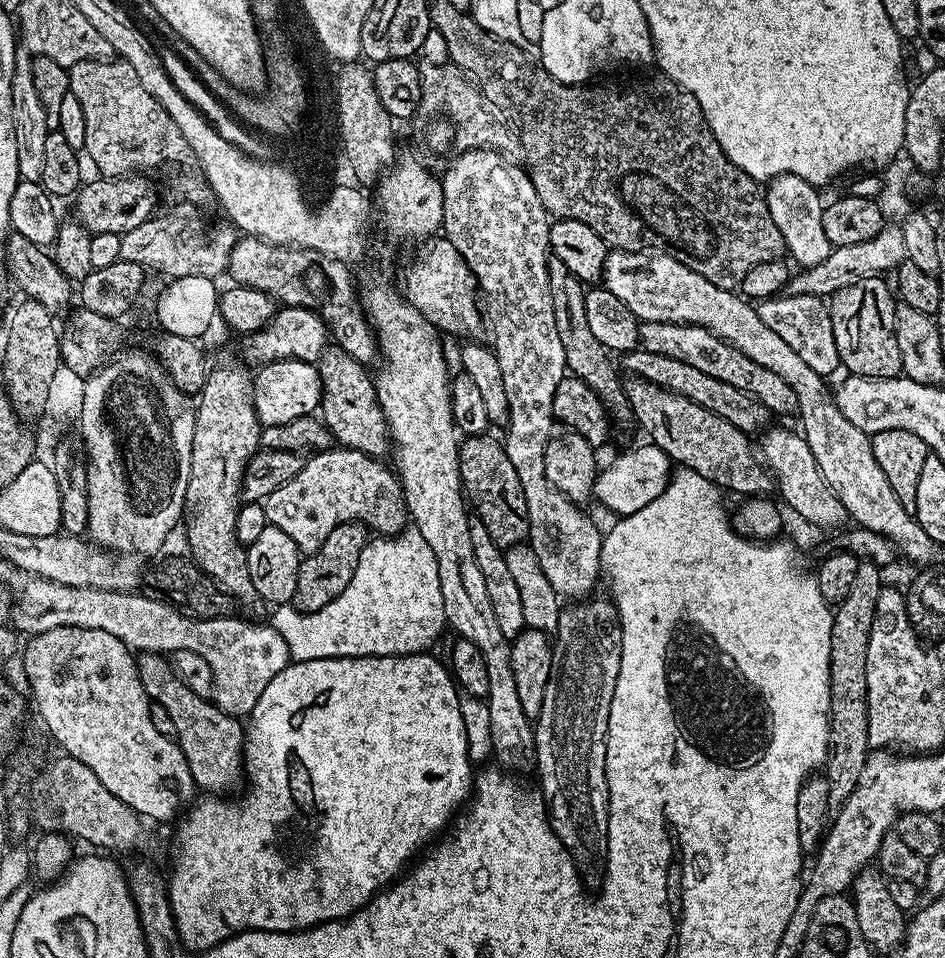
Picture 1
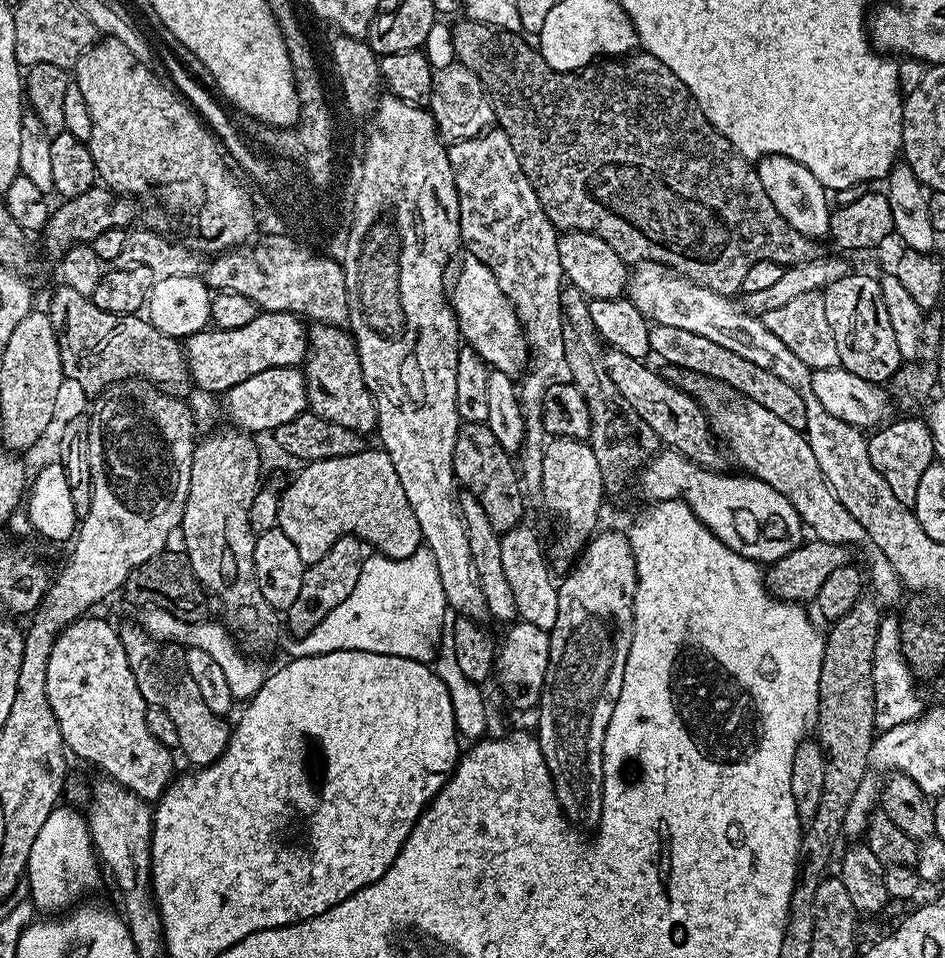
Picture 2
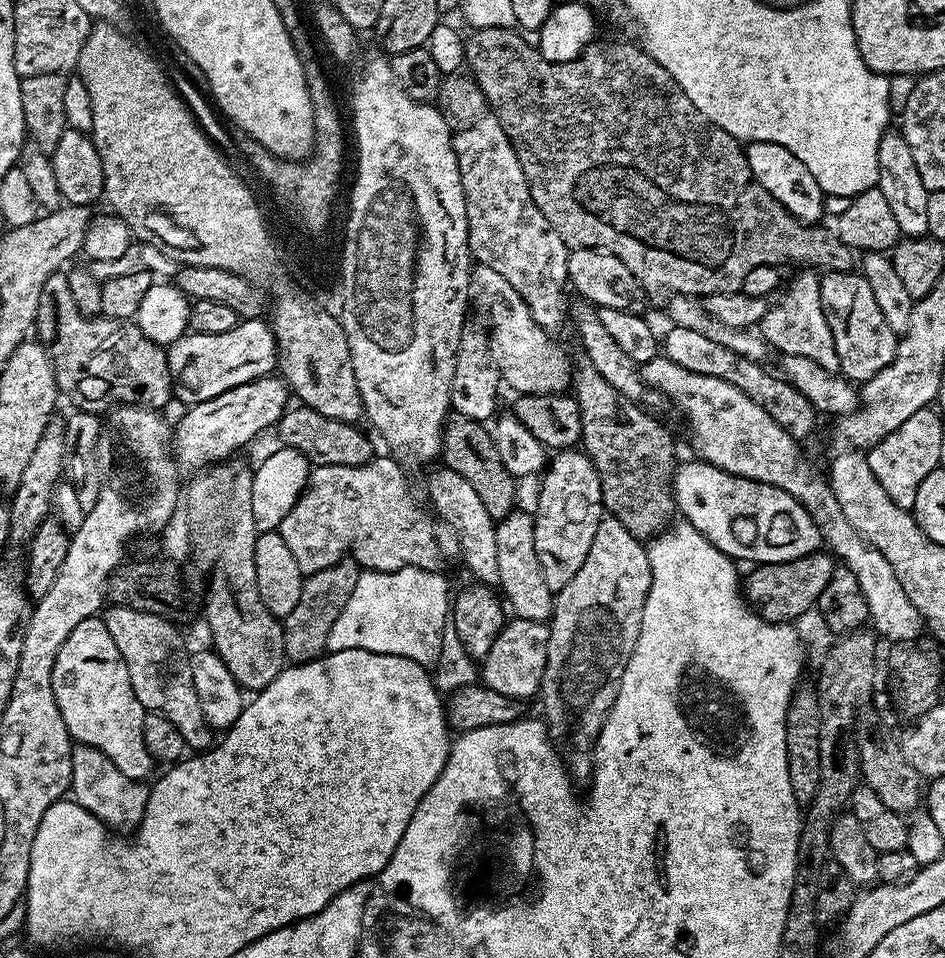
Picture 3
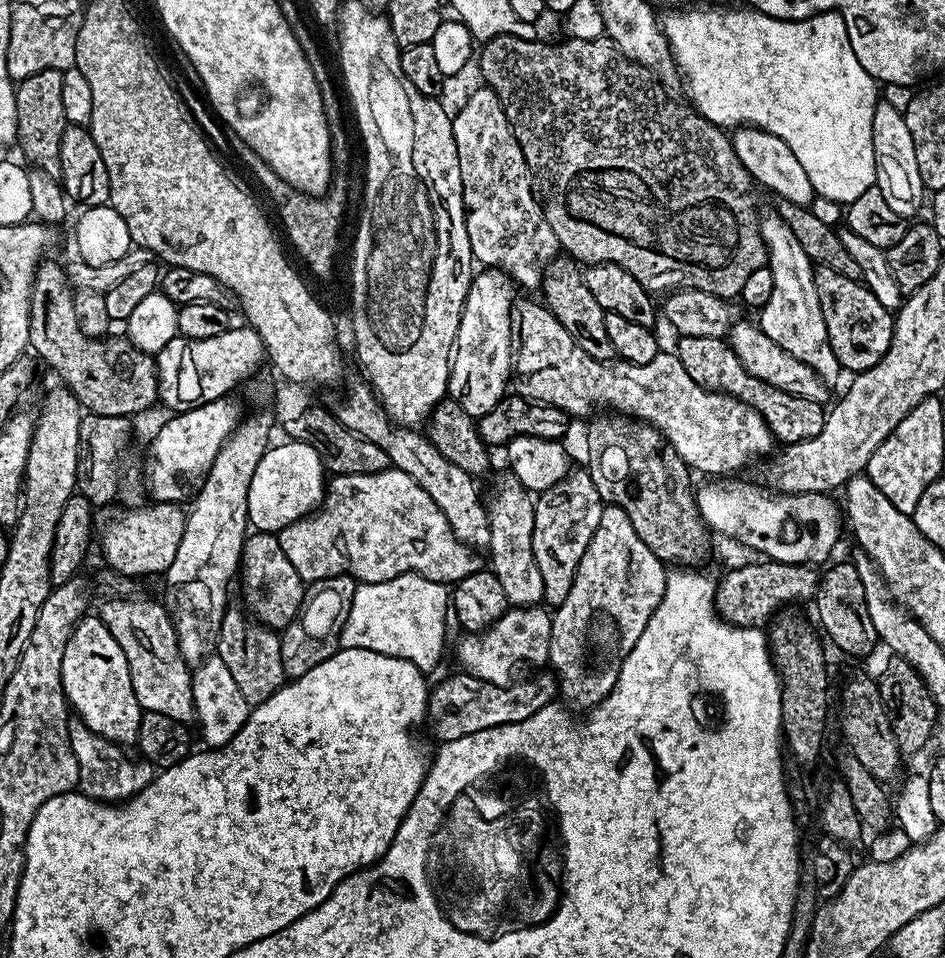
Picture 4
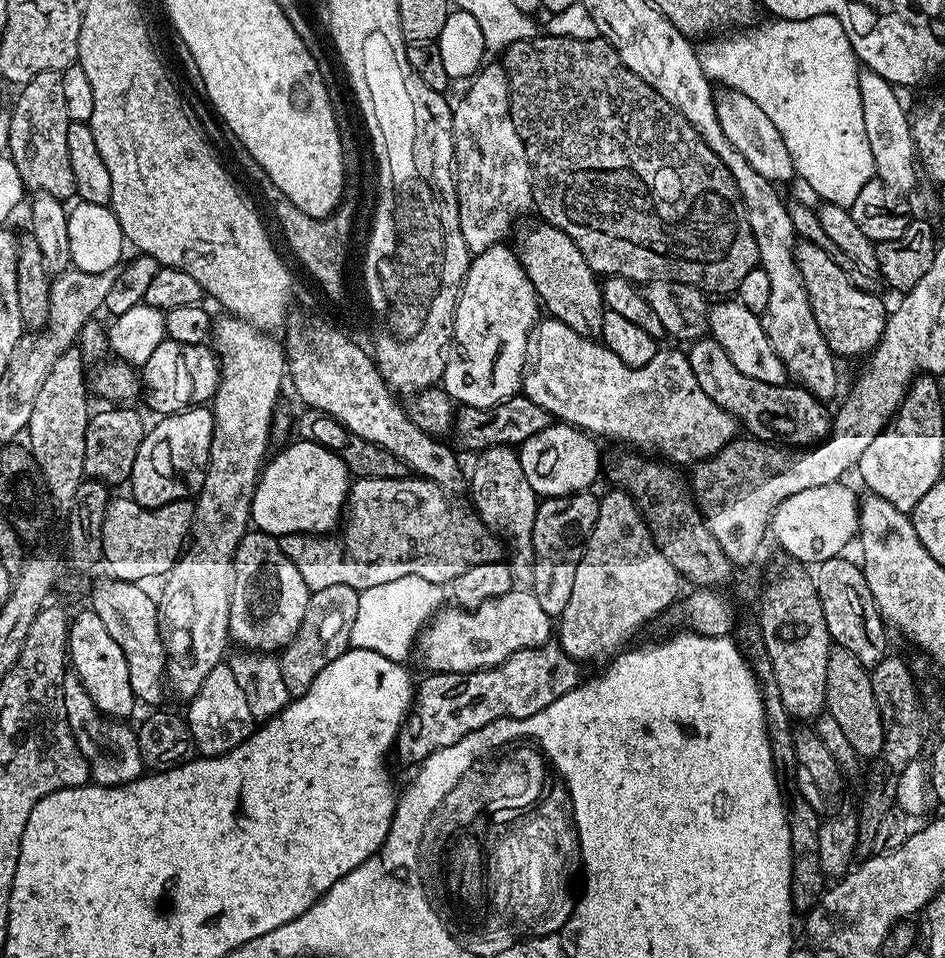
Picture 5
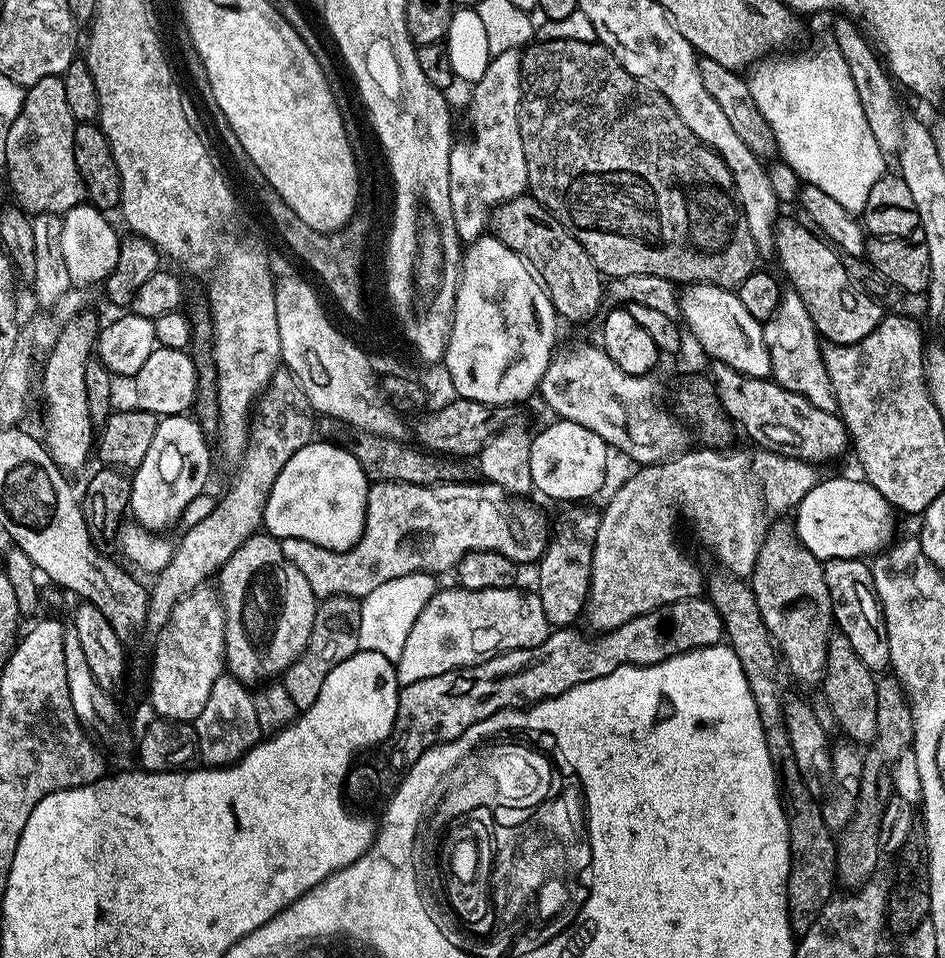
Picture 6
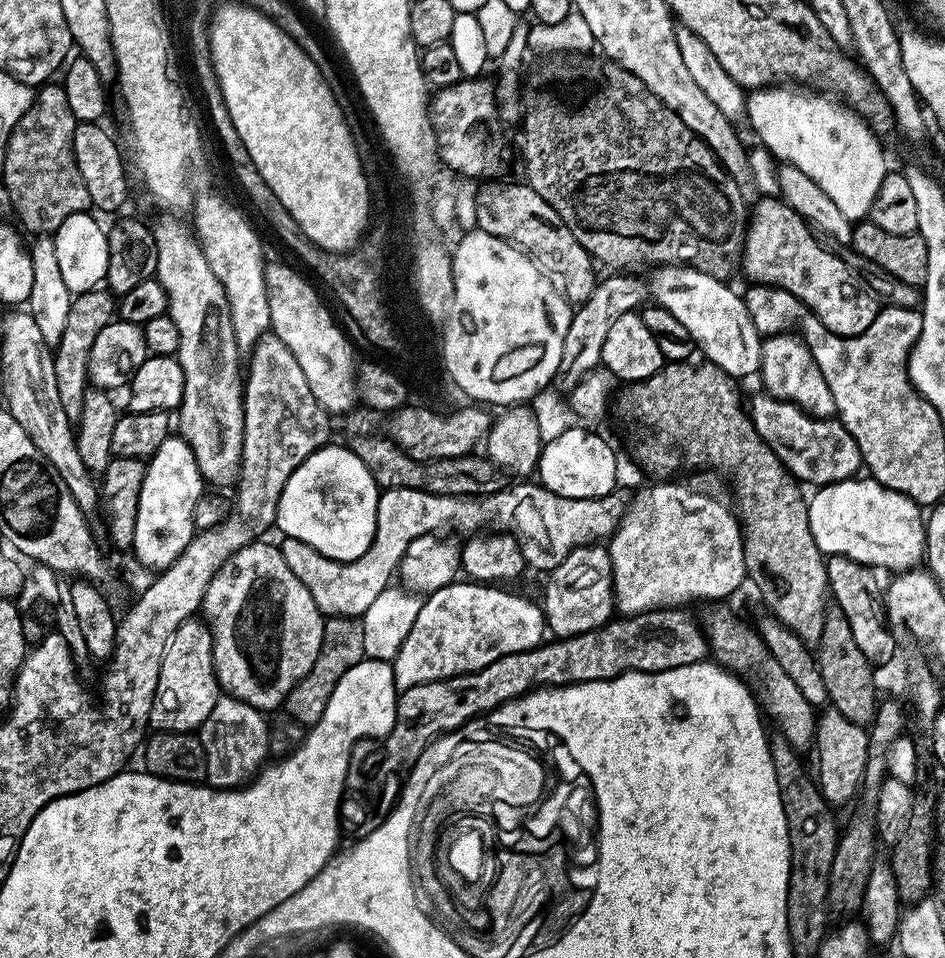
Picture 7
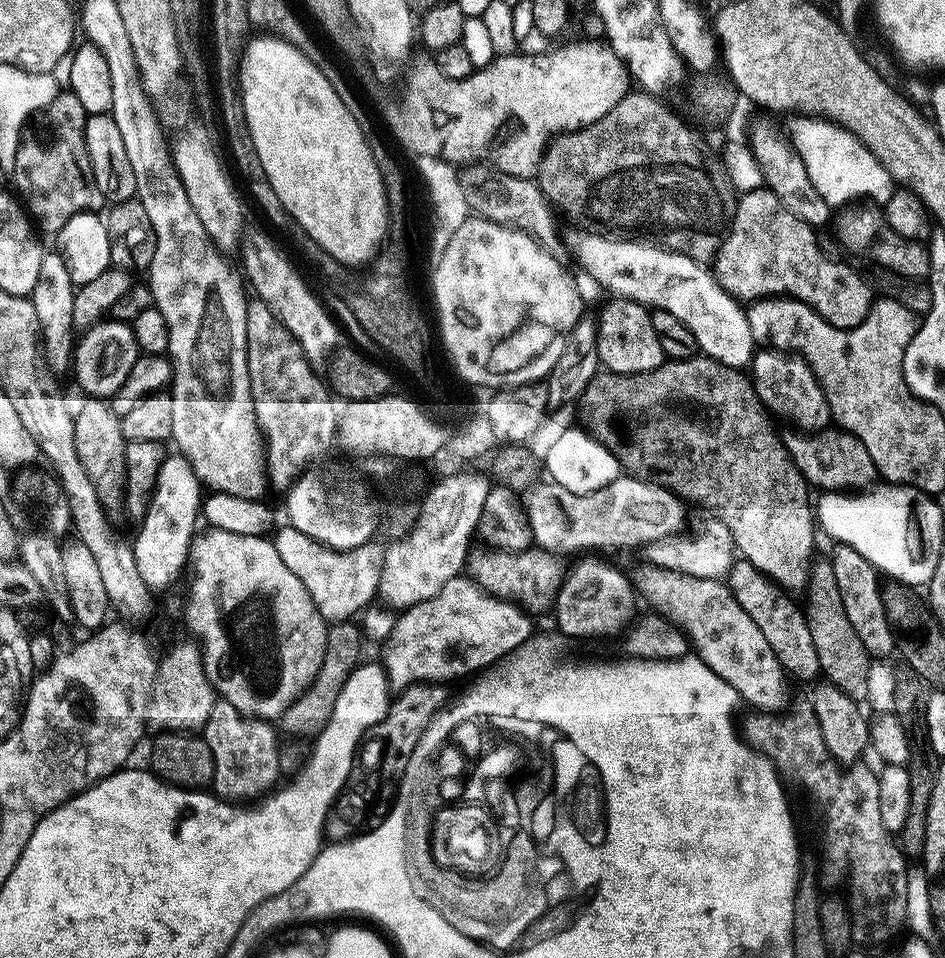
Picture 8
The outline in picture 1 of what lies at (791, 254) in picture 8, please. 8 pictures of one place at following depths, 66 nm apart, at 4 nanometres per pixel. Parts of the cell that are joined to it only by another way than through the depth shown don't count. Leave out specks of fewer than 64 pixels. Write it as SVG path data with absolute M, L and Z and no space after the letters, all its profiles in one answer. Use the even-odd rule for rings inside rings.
M871 276L862 282L854 282L854 286L846 286L830 297L832 313L832 329L834 342L838 346L840 363L853 376L866 378L890 378L901 375L898 341L895 337L895 310L898 305L897 297L884 276Z

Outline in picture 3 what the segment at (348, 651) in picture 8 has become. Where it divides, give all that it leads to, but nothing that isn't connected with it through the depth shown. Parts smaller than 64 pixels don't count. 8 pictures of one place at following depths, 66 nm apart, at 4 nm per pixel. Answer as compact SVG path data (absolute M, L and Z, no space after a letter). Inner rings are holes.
M345 558L334 566L326 566L324 570L305 576L298 606L294 606L294 610L290 610L290 614L282 620L285 654L292 664L305 664L308 660L315 660L327 649L330 630L344 609L344 603L350 598L361 571L355 560Z

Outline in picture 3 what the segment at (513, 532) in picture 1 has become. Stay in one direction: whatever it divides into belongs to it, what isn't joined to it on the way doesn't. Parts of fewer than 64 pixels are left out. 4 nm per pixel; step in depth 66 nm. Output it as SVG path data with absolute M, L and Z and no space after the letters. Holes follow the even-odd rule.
M452 412L444 422L444 437L440 443L440 456L443 467L454 470L454 474L462 474L466 482L478 494L478 498L486 505L490 518L497 522L504 520L517 507L517 477L502 466L502 458L498 458L498 450L494 446L491 431L481 421L466 418L466 414Z

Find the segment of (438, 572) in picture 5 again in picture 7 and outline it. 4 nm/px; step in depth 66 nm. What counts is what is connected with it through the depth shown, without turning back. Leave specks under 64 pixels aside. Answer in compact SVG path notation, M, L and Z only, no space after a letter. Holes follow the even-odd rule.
M528 482L516 483L520 484L514 485L512 492L501 490L479 498L435 496L433 492L423 492L417 488L385 488L381 491L378 502L376 536L372 539L372 545L366 550L366 554L362 554L362 558L358 558L354 562L343 564L337 560L331 560L318 554L318 550L306 546L306 542L287 538L281 539L282 542L279 541L278 547L282 558L286 558L286 566L290 566L290 570L294 570L298 582L302 582L302 586L306 586L306 590L310 590L310 598L314 598L314 602L320 607L320 611L324 613L325 617L339 615L360 618L370 606L370 602L374 602L374 598L378 598L378 594L382 594L382 590L393 583L401 558L406 554L410 542L418 536L440 534L443 533L443 528L457 528L458 531L464 532L463 534L476 534L484 528L483 524L497 520L501 524L499 527L507 530L514 537L515 547L529 569L551 570L560 564L562 558L566 558L566 554L573 548L587 542L600 542L611 537L617 526L620 525L621 516L624 515L626 500L619 494L599 498L566 498L551 492L549 488L536 482L533 482L532 485L526 484Z

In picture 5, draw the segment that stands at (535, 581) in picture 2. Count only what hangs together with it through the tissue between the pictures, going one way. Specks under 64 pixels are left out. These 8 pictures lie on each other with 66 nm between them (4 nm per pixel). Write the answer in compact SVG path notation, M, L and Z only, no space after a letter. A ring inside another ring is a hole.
M511 445L490 447L477 455L468 488L472 490L473 509L492 531L505 539L508 565L515 581L530 582L533 578L533 528L540 498L523 473L519 451Z

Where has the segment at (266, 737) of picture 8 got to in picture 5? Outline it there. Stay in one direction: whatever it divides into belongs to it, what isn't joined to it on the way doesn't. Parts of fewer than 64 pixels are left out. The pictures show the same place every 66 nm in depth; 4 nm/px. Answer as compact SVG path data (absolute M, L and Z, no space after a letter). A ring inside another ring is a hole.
M228 662L216 664L214 670L206 674L202 690L198 690L198 694L191 697L189 704L192 705L186 711L188 728L192 732L195 751L201 757L226 754L238 747L243 740L247 740L254 731L254 716Z

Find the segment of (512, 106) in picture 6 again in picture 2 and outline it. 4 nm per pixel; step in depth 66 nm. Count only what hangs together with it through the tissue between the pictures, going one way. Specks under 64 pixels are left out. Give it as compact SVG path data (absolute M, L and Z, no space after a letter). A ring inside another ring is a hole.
M482 131L480 135L474 135L469 140L449 143L447 150L460 199L460 243L466 249L467 254L480 259L493 271L498 286L502 288L502 293L513 304L513 309L520 320L520 327L527 336L531 355L535 359L536 356L540 359L536 364L536 372L541 377L525 375L522 380L524 388L522 384L518 392L518 399L524 413L524 445L518 453L518 475L523 487L529 493L536 494L540 492L542 482L542 454L546 443L544 424L540 421L540 403L544 397L546 382L553 379L552 364L560 366L564 362L562 318L560 317L560 290L564 271L558 262L558 232L552 227L547 214L542 210L538 202L538 194L530 186L514 154L514 146L510 146L510 138L505 132Z

